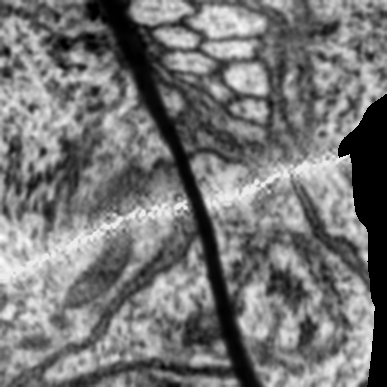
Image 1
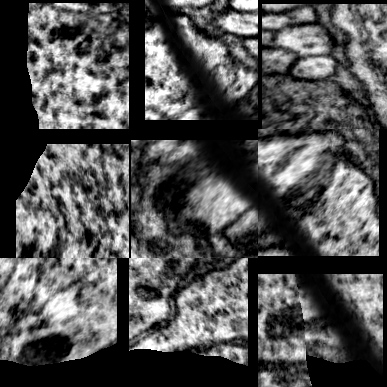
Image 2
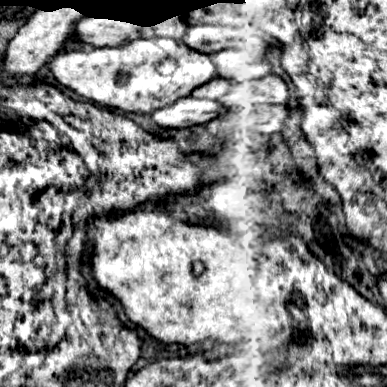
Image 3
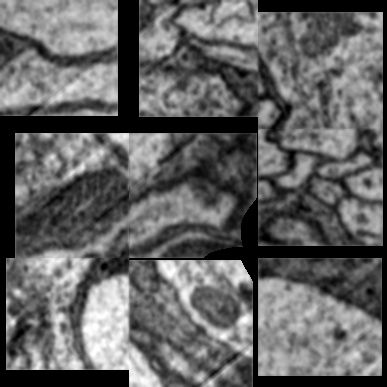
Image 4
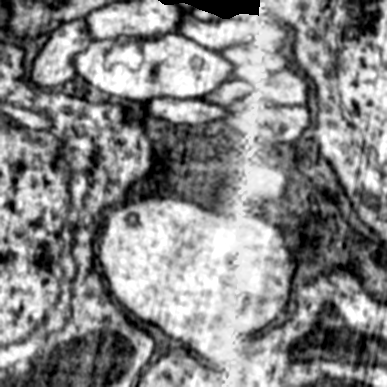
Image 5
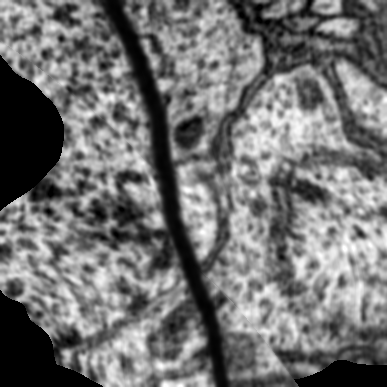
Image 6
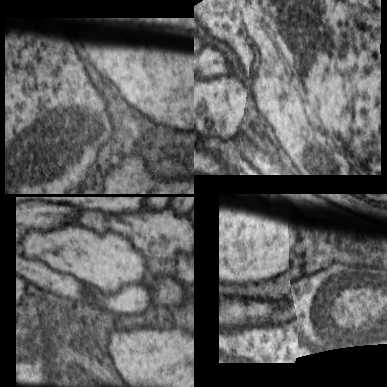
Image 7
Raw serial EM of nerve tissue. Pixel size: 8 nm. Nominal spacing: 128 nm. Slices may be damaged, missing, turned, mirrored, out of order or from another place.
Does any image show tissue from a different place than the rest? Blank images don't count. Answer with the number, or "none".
none

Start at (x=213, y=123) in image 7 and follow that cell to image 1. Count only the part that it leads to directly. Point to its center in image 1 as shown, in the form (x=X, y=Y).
(x=244, y=109)

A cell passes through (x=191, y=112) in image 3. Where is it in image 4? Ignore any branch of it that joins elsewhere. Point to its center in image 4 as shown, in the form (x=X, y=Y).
(x=251, y=62)

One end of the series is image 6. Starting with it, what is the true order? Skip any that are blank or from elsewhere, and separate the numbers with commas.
6, 1, 2, 3, 5, 4, 7

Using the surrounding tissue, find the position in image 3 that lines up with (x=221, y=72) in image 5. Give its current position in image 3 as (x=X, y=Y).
(x=193, y=74)

